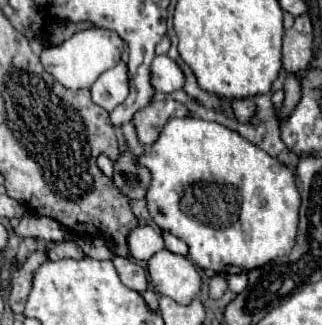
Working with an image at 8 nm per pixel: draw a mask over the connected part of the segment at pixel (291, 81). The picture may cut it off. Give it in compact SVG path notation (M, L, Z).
M286 74L286 80L284 80L284 94L286 94L286 98L284 98L284 110L282 110L282 118L284 116L288 116L292 110L294 110L294 106L298 104L298 100L300 100L300 82L298 82L298 78L296 78L296 74Z

